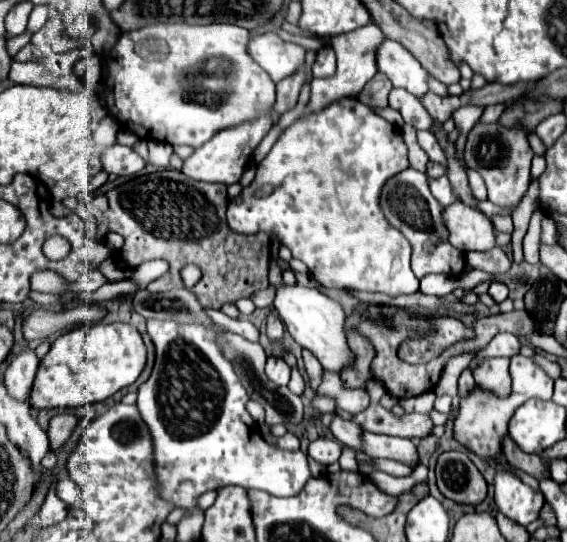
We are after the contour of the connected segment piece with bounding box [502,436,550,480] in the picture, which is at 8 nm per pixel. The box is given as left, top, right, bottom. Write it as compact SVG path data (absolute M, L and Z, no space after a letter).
M508 436L502 442L502 452L504 452L504 458L508 460L508 464L512 464L514 468L518 468L518 470L534 476L536 480L550 478L550 470L542 462L542 458L538 454L526 454L526 452L522 452L520 448L516 448L516 444Z

